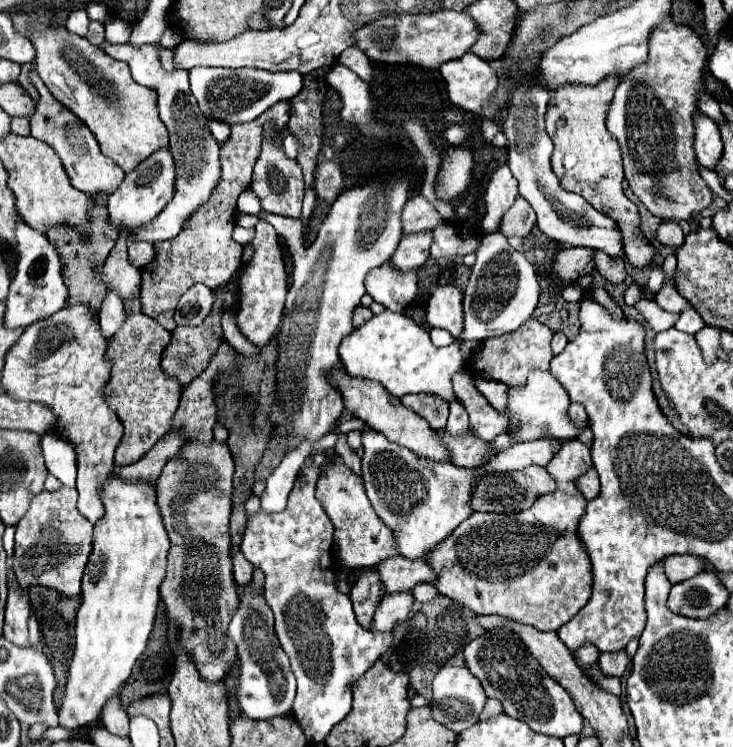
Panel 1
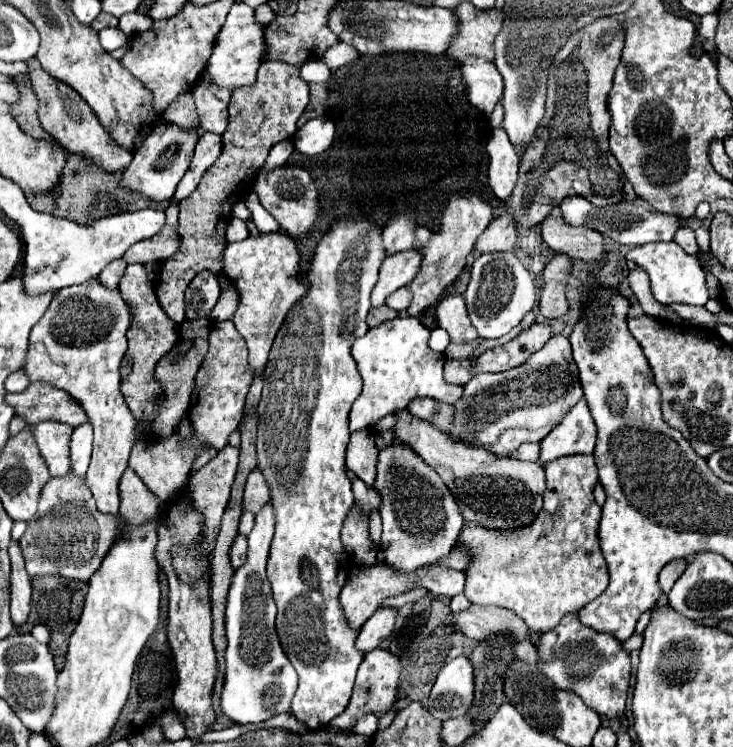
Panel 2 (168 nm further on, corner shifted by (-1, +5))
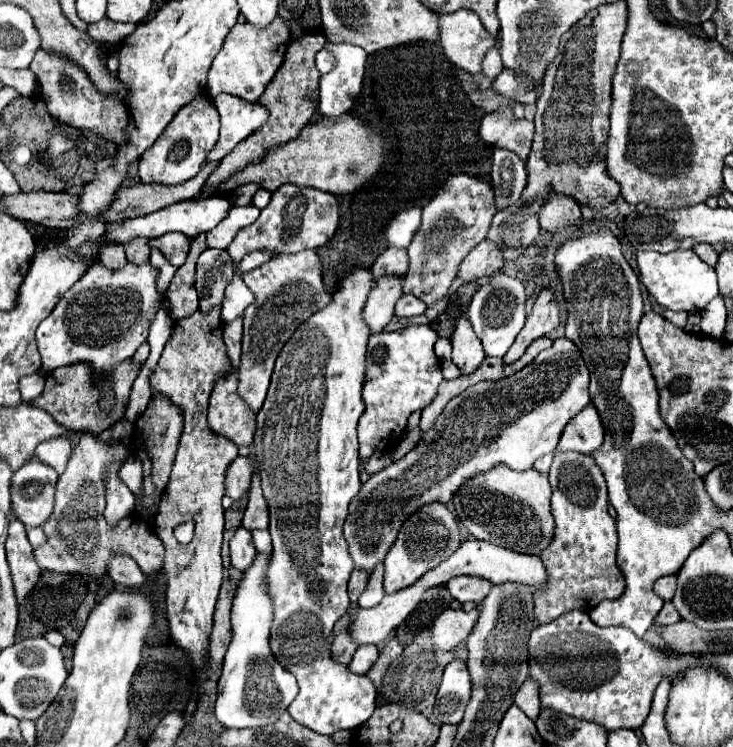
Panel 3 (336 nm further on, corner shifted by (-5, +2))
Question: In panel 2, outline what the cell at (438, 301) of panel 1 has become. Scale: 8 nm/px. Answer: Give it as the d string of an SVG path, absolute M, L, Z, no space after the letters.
M447 296L437 304L437 322L443 330L449 332L451 342L471 342L477 340L477 330L473 328L463 296Z

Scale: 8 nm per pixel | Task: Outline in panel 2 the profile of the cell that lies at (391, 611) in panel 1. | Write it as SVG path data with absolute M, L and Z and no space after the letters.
M379 608L361 628L359 636L357 636L357 642L355 642L355 648L363 654L375 650L393 630L393 624L395 624L395 616L397 616L397 610L393 608Z

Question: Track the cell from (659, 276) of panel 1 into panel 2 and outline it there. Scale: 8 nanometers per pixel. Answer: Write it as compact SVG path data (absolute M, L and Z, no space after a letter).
M659 242L659 244L643 244L629 250L627 260L633 260L637 266L641 266L649 280L651 280L651 292L657 302L661 304L693 304L693 306L705 306L709 300L707 288L705 288L705 272L701 268L701 262L697 256L687 254L677 242Z

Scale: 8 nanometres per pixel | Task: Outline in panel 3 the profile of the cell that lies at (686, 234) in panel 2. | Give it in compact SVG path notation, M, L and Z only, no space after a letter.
M695 245L693 251L707 263L707 265L715 265L717 263L717 251L711 245Z

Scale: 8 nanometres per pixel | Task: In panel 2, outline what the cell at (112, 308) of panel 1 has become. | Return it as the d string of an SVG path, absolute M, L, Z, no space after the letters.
M117 258L117 260L109 262L109 264L101 270L99 280L101 280L103 286L107 286L107 288L117 288L121 276L125 274L125 268L127 268L127 264L125 264L121 258Z

